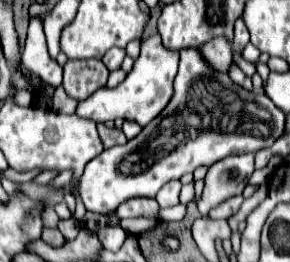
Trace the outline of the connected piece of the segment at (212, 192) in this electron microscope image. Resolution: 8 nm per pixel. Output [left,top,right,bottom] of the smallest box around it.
[198,153,254,217]

